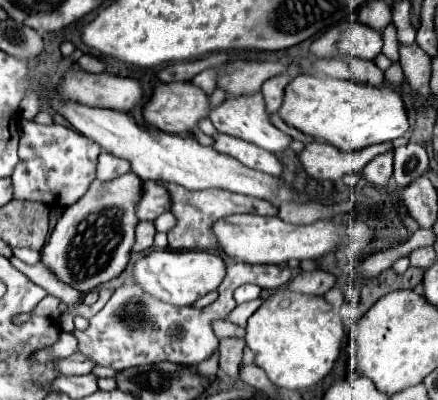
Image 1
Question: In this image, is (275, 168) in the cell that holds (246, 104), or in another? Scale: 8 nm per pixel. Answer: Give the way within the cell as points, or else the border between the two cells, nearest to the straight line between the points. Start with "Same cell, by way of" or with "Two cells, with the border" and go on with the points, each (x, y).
Two cells, with the border (218, 132), (244, 139), (253, 145), (257, 145), (257, 147), (262, 147), (276, 154)

